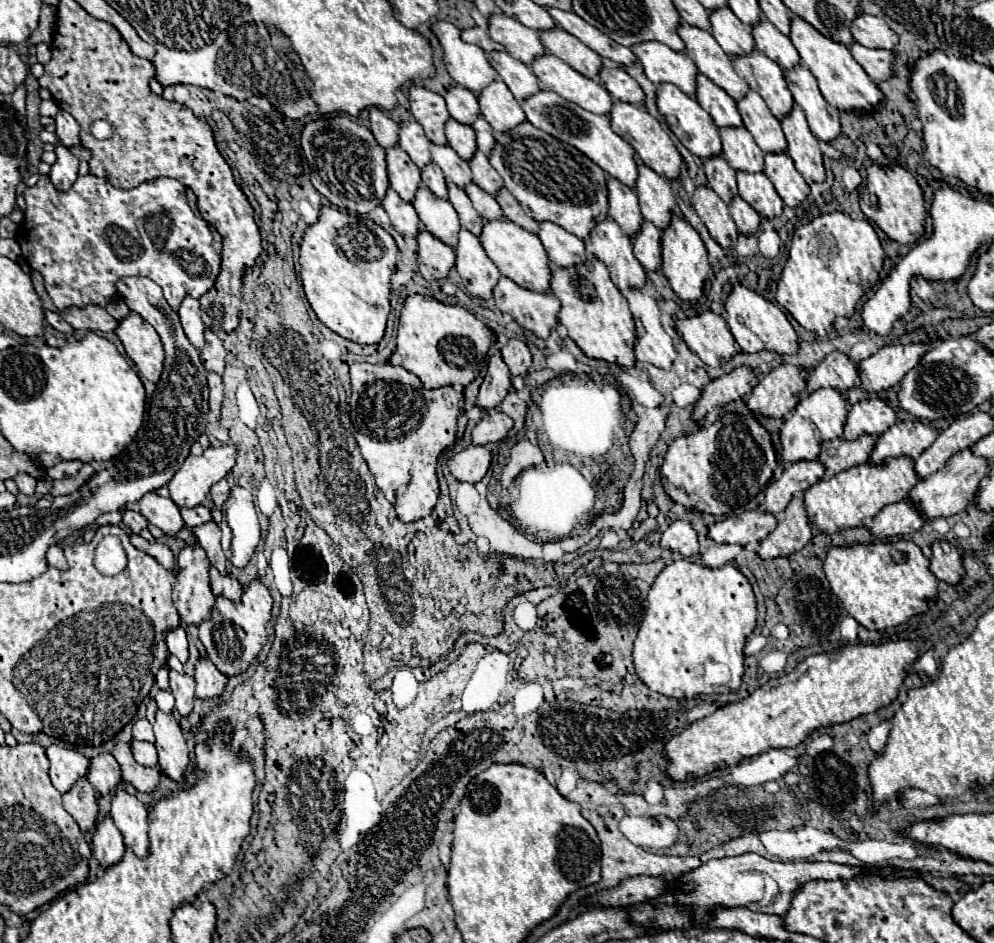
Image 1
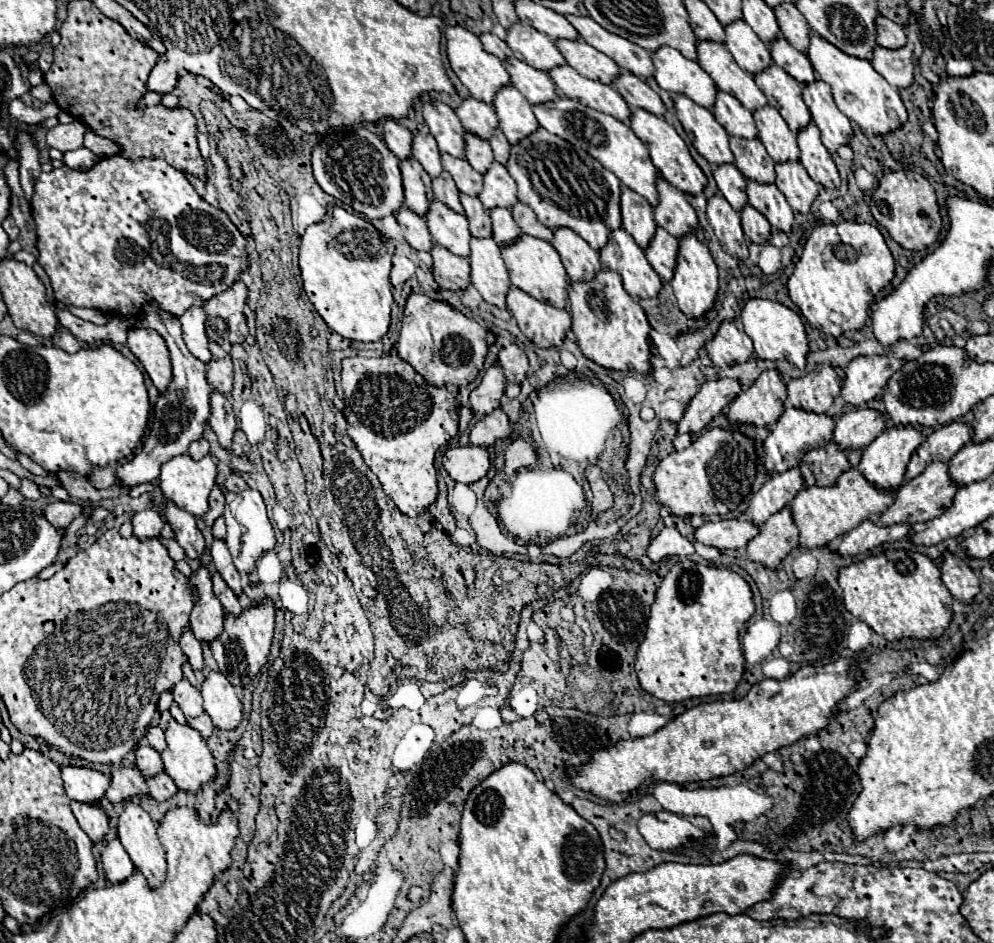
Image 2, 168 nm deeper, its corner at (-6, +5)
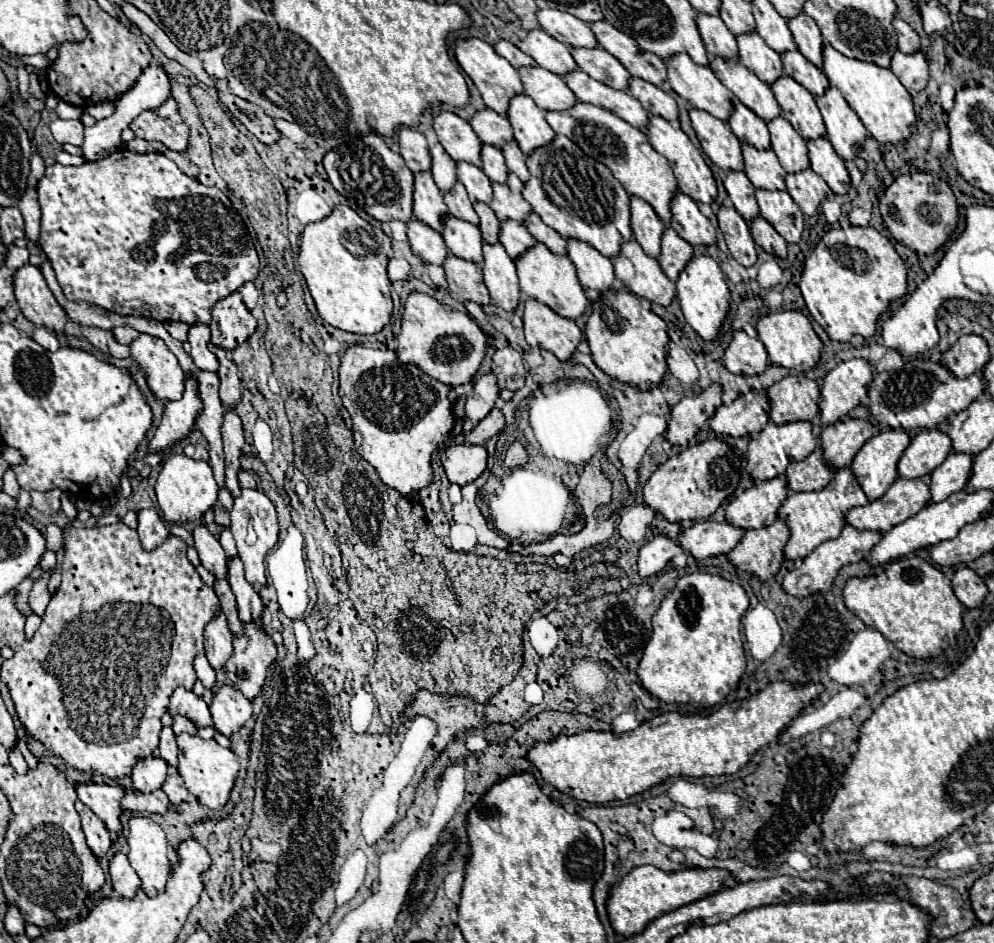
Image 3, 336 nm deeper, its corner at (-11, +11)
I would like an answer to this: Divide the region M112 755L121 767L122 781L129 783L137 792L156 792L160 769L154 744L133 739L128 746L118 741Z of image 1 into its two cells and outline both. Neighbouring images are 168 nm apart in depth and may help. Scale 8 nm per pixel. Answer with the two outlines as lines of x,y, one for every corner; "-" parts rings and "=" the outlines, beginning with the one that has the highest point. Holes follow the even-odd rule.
133,739
130,748
133,758
139,765
148,768
158,767
157,750
154,744
=
123,742
115,743
112,755
121,767
122,781
129,783
137,792
156,792
160,781
158,767
148,768
139,765
133,758
130,746

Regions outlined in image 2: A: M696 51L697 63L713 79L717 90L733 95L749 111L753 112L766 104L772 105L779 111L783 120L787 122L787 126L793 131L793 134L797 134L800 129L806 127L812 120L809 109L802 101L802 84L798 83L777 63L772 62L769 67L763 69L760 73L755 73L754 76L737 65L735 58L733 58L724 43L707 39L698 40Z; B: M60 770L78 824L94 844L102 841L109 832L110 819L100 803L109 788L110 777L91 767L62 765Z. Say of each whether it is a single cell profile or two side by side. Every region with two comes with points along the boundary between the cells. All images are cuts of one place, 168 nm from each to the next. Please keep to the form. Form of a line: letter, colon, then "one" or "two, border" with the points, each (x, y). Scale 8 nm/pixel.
A: two, border (754, 76), (753, 79), (756, 86), (763, 93), (768, 103)
B: two, border (70, 800), (97, 802), (99, 804)

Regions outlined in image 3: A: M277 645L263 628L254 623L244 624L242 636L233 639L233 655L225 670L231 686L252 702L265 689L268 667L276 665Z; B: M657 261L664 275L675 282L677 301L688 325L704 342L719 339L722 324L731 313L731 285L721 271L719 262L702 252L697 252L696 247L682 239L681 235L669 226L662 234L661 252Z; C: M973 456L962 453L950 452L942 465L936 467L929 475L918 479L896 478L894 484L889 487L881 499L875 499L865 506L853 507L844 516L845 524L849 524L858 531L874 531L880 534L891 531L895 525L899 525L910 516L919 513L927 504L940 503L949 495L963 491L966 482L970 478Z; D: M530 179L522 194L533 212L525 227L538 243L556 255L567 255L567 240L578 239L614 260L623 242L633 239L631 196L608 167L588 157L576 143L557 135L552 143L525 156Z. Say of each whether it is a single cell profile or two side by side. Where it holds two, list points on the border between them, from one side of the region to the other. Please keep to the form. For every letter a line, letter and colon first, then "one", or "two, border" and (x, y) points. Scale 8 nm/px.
A: one
B: two, border (696, 251), (680, 271), (675, 282)
C: two, border (929, 475), (929, 489), (928, 503)
D: two, border (533, 212), (549, 226), (566, 240)

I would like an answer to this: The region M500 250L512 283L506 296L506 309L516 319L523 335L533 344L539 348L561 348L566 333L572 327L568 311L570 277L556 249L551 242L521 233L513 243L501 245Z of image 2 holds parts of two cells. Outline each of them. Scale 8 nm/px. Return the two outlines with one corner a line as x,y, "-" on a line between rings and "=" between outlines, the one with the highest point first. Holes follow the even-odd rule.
521,233
513,243
501,245
500,250
512,285
519,287
539,301
551,303
558,308
568,308
570,277
568,277
566,269
561,263
561,258
551,242
=
515,285
509,287
506,309
516,319
523,335
539,348
561,348
566,333
572,327
568,308
539,301

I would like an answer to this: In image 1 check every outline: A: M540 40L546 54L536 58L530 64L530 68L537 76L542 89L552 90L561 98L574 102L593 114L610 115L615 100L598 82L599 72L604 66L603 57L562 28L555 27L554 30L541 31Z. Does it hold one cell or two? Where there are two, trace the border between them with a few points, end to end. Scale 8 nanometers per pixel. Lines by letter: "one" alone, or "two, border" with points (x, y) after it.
A: two, border (546, 53), (559, 57), (580, 73), (597, 81)

